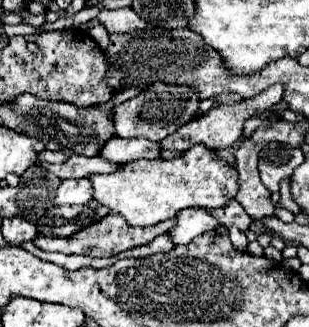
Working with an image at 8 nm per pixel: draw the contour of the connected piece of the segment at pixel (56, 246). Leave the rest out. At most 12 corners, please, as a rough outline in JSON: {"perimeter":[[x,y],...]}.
{"perimeter":[[119,214],[69,238],[37,236],[41,250],[109,258],[173,228],[133,228]]}

